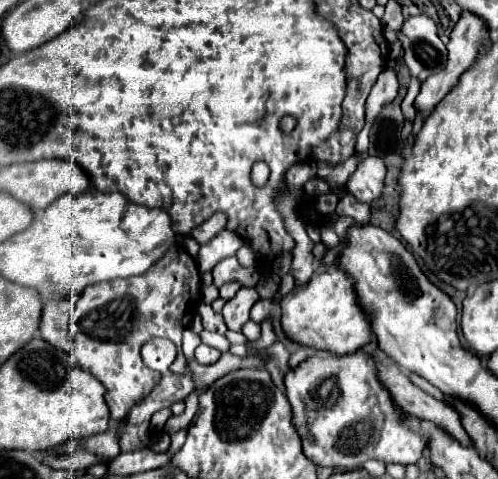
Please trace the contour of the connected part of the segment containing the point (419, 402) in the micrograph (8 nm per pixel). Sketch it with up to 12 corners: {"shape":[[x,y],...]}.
{"shape":[[377,363],[383,385],[407,413],[469,441],[451,407],[413,385],[397,365]]}

